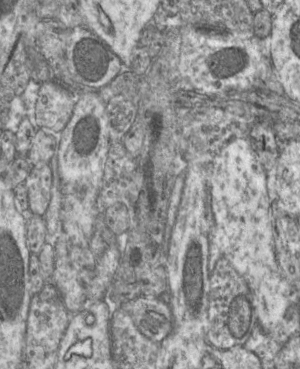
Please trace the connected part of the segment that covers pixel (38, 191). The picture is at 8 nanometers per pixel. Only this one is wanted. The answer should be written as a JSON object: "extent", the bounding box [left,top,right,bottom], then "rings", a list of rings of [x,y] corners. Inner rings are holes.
{"extent":[23,165,52,216],"rings":[[[50,165],[32,166],[23,184],[28,191],[29,212],[44,216],[51,198],[52,171]]]}

